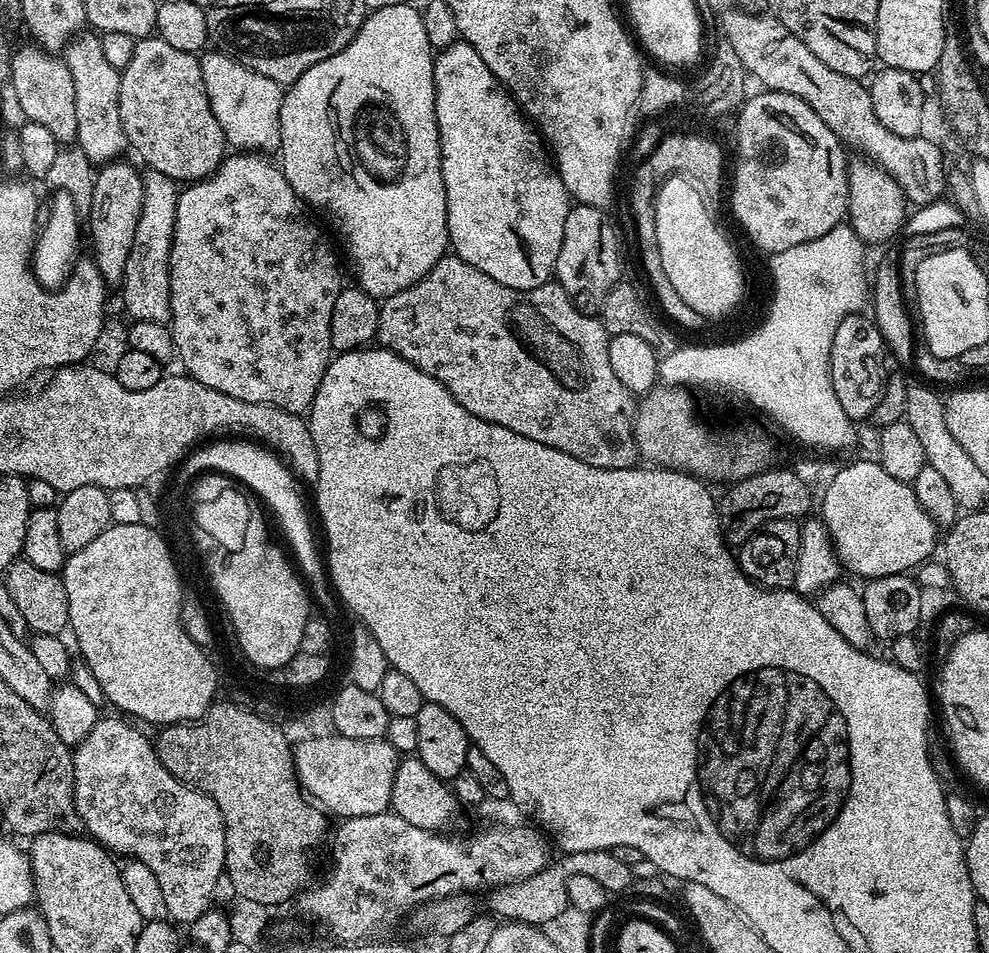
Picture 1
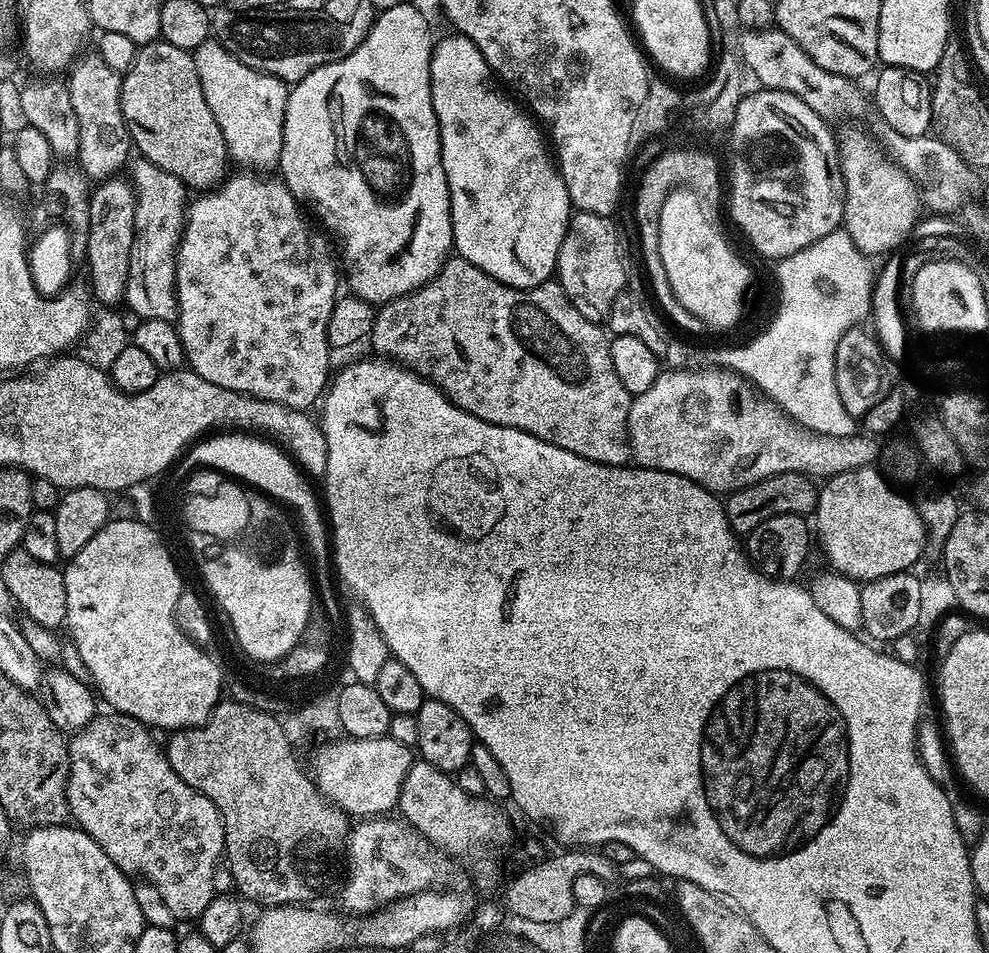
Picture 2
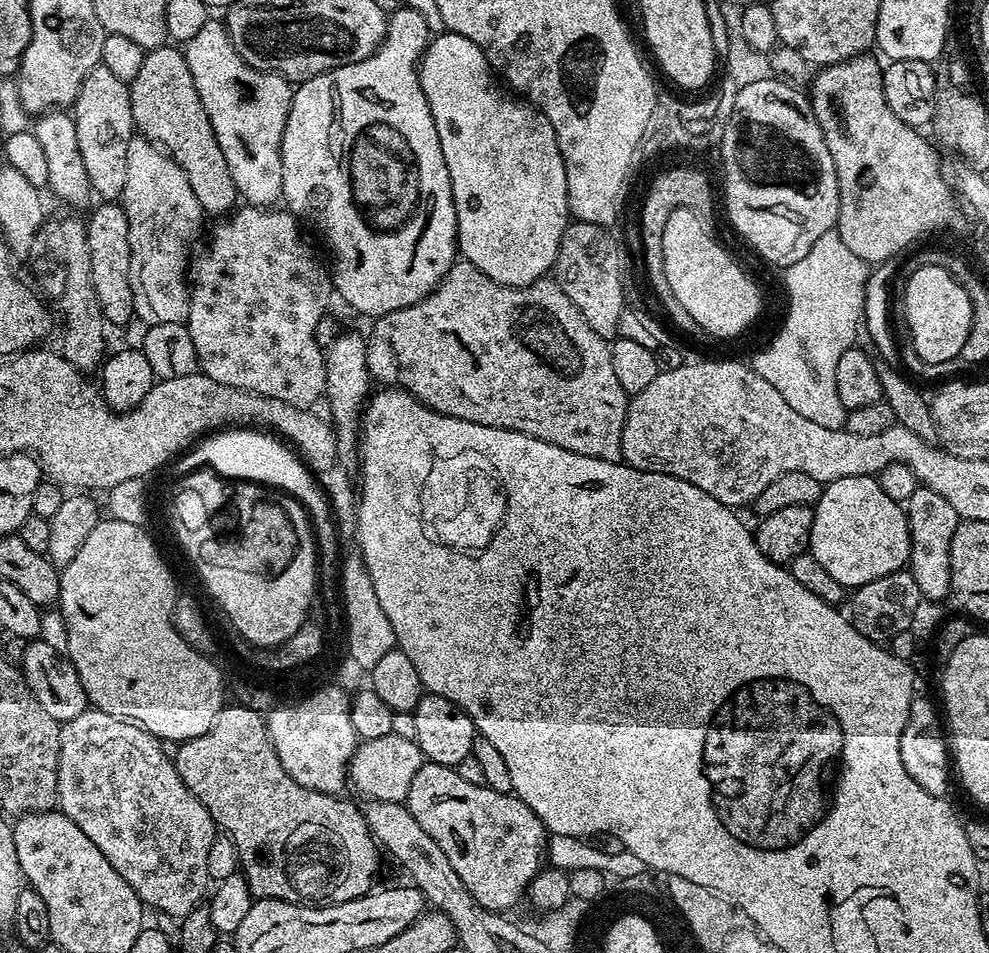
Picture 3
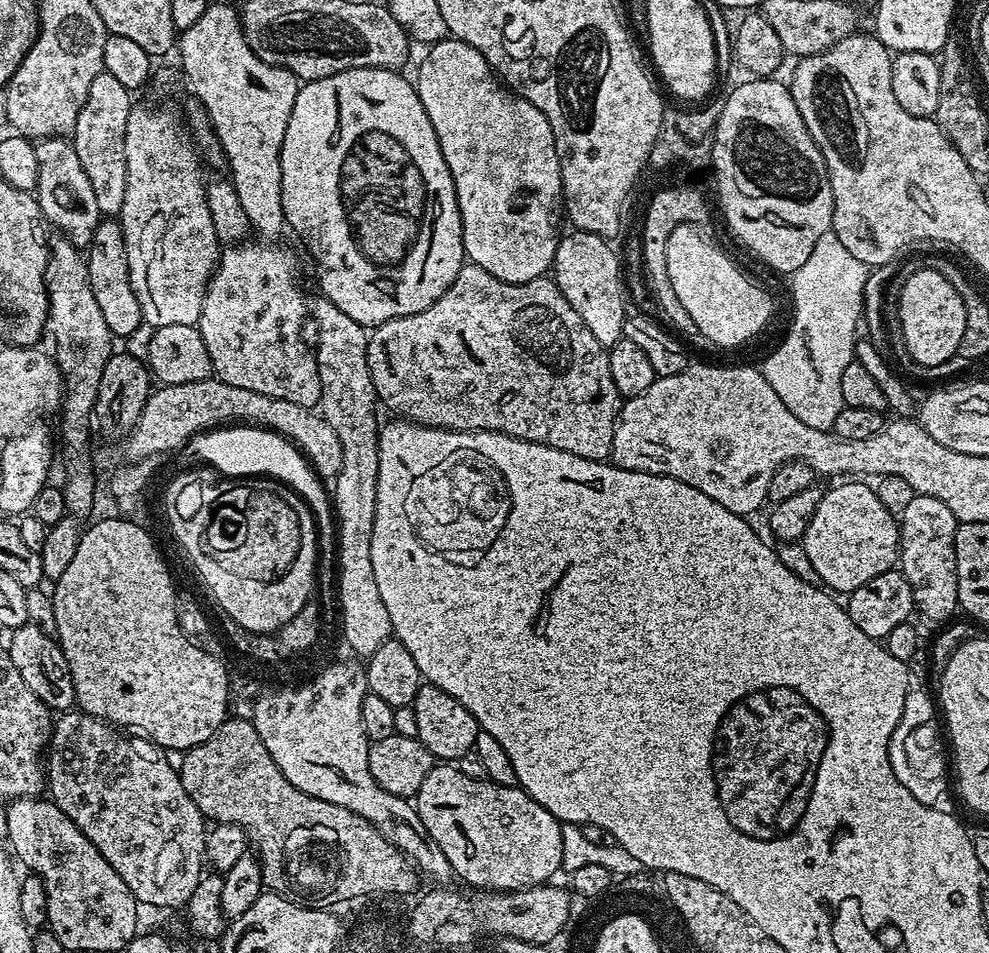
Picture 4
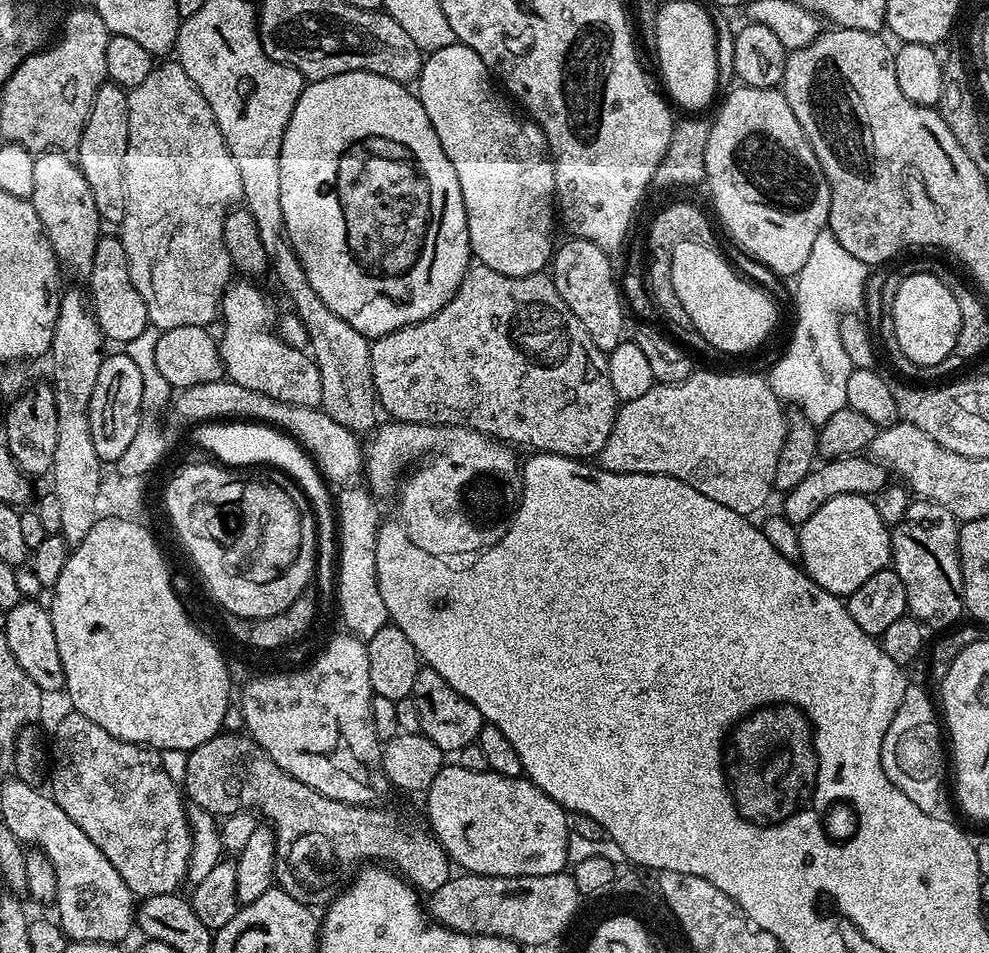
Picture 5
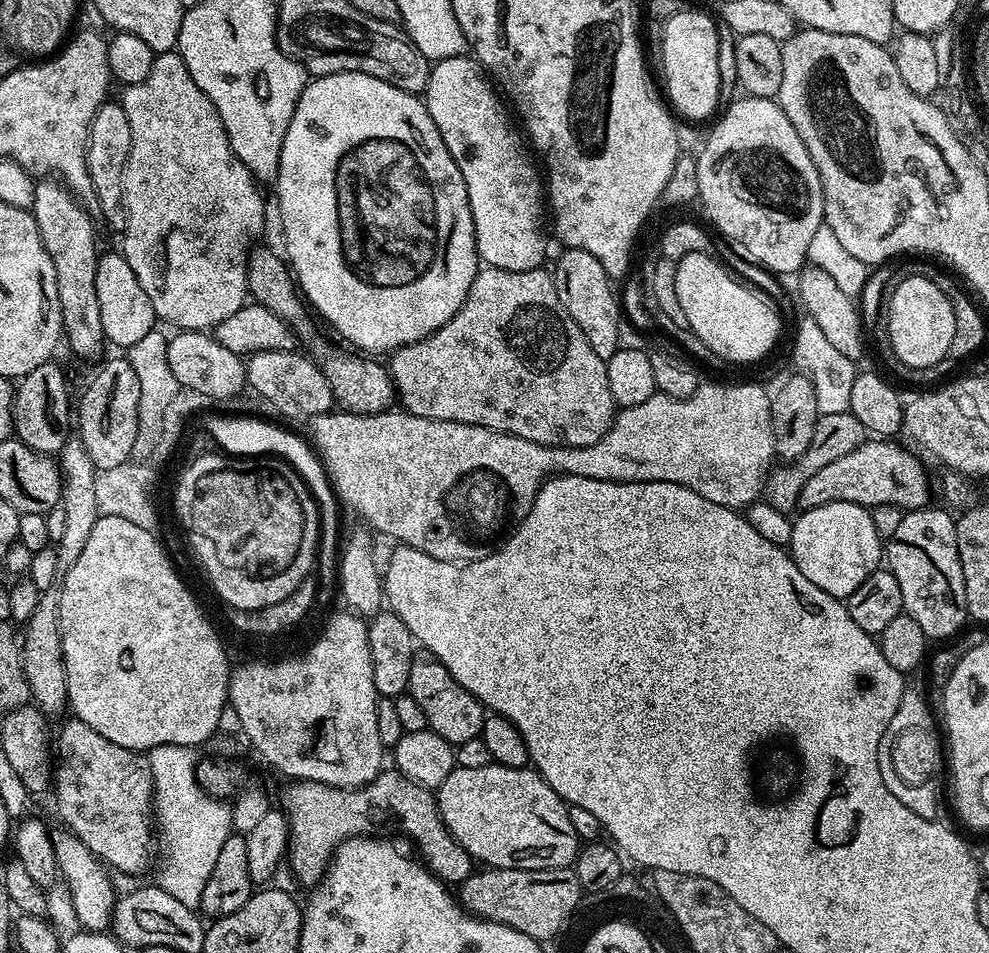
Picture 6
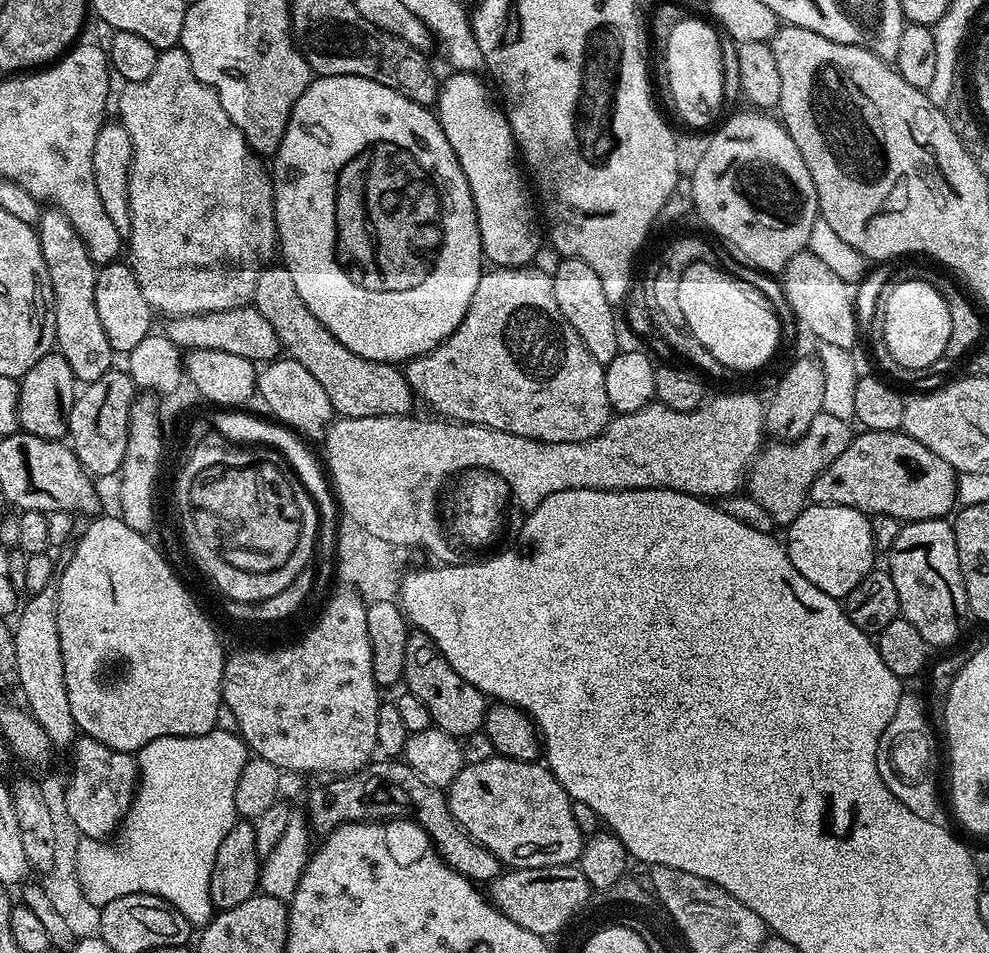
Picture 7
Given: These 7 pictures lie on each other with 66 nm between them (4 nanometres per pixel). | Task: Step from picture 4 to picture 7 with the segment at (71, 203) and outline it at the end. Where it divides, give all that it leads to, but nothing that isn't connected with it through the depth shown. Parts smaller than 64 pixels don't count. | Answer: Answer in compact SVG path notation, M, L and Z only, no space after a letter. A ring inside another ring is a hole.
M49 207L41 211L38 235L42 246L42 258L46 258L46 270L50 274L52 293L54 294L54 322L56 323L55 347L70 362L70 370L81 385L93 384L102 374L113 371L114 353L110 346L110 338L106 338L106 330L102 330L102 322L98 319L98 305L94 302L94 286L98 265L92 261L83 238L70 226L66 214L57 208Z

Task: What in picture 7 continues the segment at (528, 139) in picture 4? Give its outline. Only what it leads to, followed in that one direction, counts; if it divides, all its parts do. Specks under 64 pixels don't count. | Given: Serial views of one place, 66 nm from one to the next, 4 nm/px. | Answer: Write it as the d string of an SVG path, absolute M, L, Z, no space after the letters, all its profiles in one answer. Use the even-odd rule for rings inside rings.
M457 70L452 74L443 77L434 111L446 134L446 142L450 142L458 158L458 166L462 166L462 174L466 174L476 207L485 261L498 268L531 265L535 261L536 251L542 247L542 236L540 240L536 233L533 193L518 159L516 136L512 133L508 114L497 101L496 104L492 101L479 75Z

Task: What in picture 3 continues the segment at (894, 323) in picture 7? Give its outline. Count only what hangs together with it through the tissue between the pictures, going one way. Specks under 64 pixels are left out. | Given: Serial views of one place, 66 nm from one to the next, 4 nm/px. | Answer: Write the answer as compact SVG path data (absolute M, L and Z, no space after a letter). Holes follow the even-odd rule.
M922 266L908 279L902 291L907 335L925 366L948 364L959 357L970 333L972 303L966 291L942 266Z

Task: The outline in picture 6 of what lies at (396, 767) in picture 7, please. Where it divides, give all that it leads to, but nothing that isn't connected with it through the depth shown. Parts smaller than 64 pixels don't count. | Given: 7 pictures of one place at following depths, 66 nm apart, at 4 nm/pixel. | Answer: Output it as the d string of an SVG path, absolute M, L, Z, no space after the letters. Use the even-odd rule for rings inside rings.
M381 771L380 775L361 788L335 788L309 780L292 780L285 784L288 785L278 804L288 817L286 864L297 885L319 884L339 844L345 844L355 836L379 833L379 828L392 828L395 824L405 832L401 833L414 845L428 871L443 880L445 885L459 886L463 880L472 876L472 855L452 837L450 830L446 830L433 789L423 788L401 772Z

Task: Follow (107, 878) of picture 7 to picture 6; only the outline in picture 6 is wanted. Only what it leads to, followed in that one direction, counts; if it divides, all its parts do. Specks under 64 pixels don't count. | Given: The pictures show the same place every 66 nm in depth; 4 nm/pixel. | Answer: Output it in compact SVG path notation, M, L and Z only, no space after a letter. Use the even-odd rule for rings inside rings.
M158 746L147 753L148 765L152 771L152 790L154 793L154 824L158 829L158 864L160 860L160 869L156 872L155 883L162 889L166 890L166 894L171 894L173 898L178 898L178 902L182 902L182 906L190 906L199 909L200 899L202 898L202 890L206 890L206 882L210 878L210 870L214 870L214 862L218 862L218 853L221 852L222 846L226 843L226 838L233 835L232 826L232 810L231 807L223 799L209 796L208 793L200 789L200 783L196 777L196 765L198 763L198 754L196 748L187 748L186 746Z

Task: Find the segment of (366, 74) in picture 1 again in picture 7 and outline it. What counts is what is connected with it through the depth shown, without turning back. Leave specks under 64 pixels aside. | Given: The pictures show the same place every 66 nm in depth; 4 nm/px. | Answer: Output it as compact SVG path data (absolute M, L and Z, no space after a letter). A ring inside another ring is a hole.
M321 76L313 79L302 98L298 98L282 142L274 154L275 160L274 199L279 255L284 255L282 263L294 277L298 298L310 306L310 314L314 314L314 318L318 318L318 322L322 322L346 350L354 350L354 354L367 360L400 366L416 356L425 356L458 330L462 318L466 318L470 310L474 290L478 290L478 282L485 274L486 261L466 174L462 174L462 166L458 166L458 158L450 142L446 142L446 134L431 107L410 102L410 98L390 90L390 86L382 86L370 78Z

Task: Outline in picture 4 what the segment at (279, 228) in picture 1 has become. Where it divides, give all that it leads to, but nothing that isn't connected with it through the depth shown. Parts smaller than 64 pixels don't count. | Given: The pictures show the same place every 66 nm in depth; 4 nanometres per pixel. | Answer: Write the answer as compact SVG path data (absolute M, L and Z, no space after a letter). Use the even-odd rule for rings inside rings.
M236 242L220 253L218 267L213 272L202 302L202 314L198 325L202 338L210 346L220 344L218 372L230 386L242 386L242 390L254 390L258 394L270 394L270 398L286 398L286 402L298 402L298 406L315 409L320 402L320 382L316 354L303 340L301 328L309 315L310 300L300 289L296 277L296 260L276 242Z

